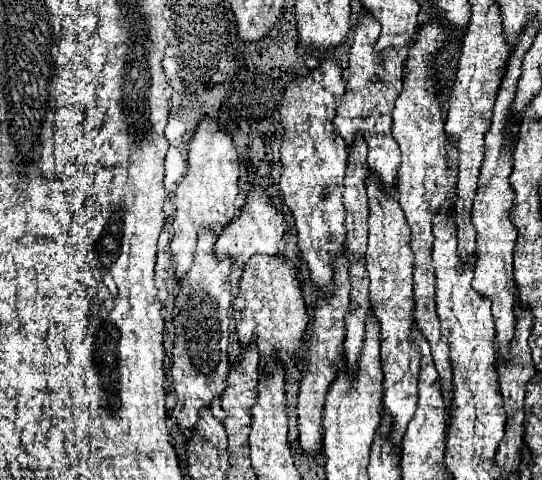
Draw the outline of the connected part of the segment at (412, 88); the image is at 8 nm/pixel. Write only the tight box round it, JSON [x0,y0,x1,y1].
[393,23,455,413]

